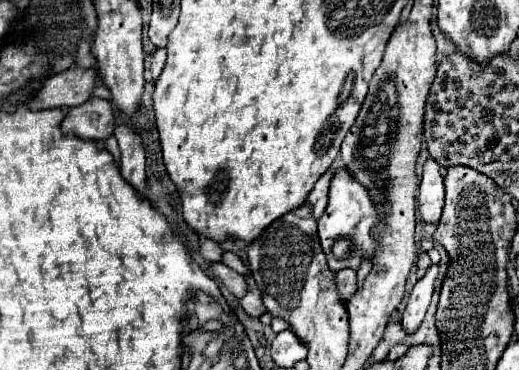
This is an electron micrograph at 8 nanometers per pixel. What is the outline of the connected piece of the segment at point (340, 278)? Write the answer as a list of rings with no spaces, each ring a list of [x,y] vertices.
[[[343,269],[335,277],[337,277],[337,289],[339,289],[343,301],[347,301],[357,291],[357,271],[355,269]]]

